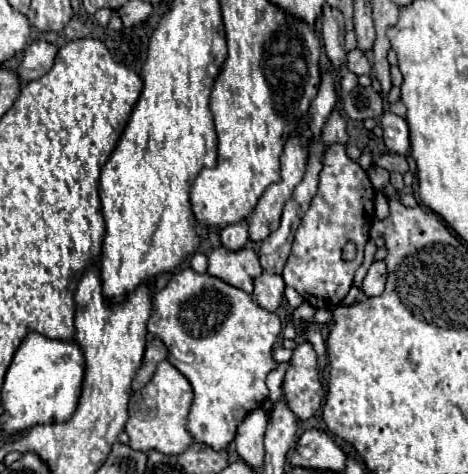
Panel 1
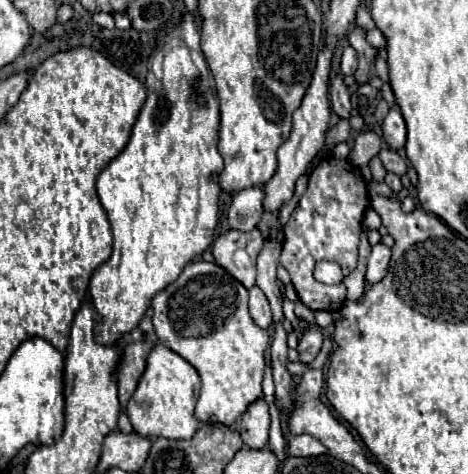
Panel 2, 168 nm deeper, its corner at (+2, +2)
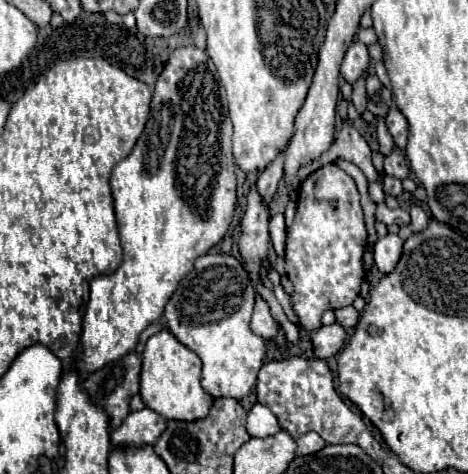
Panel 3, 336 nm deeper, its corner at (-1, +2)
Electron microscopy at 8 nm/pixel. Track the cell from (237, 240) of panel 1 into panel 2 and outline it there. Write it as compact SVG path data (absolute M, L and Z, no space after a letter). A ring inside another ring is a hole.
M251 186L233 196L233 204L229 208L229 224L235 230L253 230L261 220L263 208L263 186Z

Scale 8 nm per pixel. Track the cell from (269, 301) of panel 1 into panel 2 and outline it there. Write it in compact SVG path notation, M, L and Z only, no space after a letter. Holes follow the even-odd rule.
M253 286L249 290L249 312L253 322L259 328L269 328L271 326L271 310L269 310L269 302L265 298L265 294L261 294L261 290L257 290L257 286Z

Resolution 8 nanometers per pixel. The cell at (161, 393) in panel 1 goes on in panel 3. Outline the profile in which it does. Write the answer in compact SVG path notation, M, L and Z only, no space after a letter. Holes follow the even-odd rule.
M168 330L150 336L142 352L140 396L144 406L156 410L156 414L166 420L180 418L182 422L196 422L196 418L204 418L204 414L208 414L212 406L212 400L200 386L200 372L200 358L184 344L180 344Z

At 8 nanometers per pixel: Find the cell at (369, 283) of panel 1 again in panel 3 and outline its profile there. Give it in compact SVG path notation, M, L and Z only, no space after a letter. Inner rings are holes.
M386 234L374 244L374 262L382 274L390 274L402 254L402 240L396 234Z

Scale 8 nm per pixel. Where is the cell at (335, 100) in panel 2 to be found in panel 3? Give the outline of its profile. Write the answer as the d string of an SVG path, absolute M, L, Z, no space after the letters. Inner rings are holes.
M344 120L344 126L342 126L340 134L336 136L334 144L330 146L328 152L324 152L320 156L320 164L328 164L330 158L344 158L344 160L356 164L364 172L368 182L374 182L374 180L378 180L378 172L376 172L370 156L372 156L372 152L368 148L366 140L352 126L352 120Z

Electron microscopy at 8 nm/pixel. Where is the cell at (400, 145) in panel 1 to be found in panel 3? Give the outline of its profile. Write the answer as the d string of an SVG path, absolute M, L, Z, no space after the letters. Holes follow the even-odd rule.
M390 108L388 116L386 116L386 126L388 126L388 130L394 138L396 148L404 150L406 148L406 138L408 138L408 122L398 108Z

